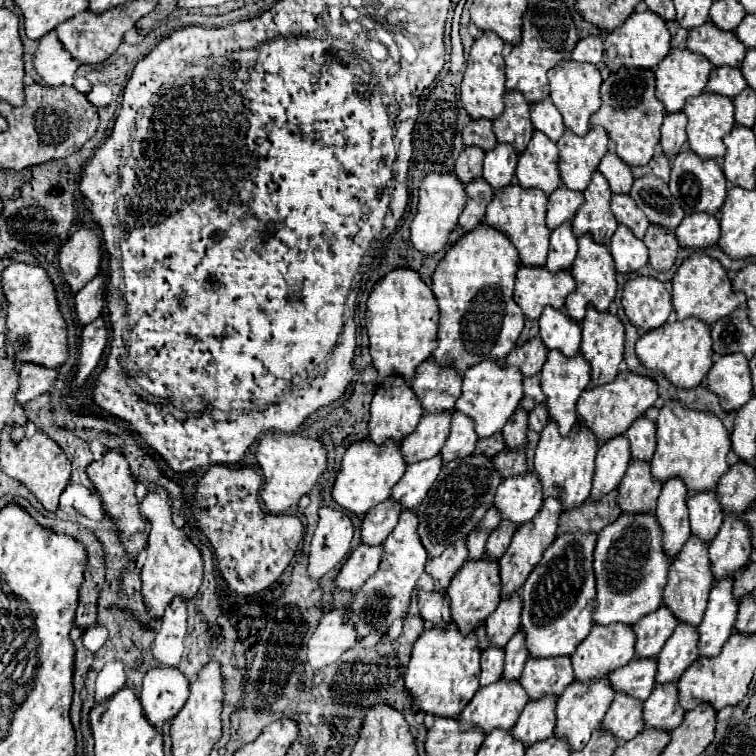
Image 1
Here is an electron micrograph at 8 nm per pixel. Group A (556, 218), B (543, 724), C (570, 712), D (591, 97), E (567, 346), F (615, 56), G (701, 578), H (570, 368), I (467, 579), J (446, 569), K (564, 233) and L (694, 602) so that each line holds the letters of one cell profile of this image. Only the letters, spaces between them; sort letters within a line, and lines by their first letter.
A
B
C
D
E
F
G L
H
I
J
K

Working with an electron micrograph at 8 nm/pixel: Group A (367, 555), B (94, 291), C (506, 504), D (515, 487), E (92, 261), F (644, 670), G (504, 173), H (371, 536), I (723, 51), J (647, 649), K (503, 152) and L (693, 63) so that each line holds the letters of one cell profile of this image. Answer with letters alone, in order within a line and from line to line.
A
B
C D
E
F
G K
H
I
J
L

